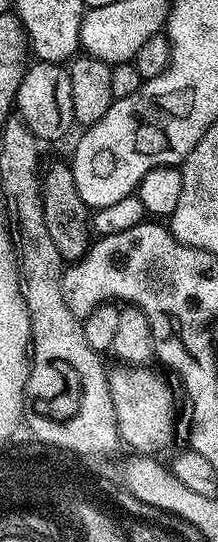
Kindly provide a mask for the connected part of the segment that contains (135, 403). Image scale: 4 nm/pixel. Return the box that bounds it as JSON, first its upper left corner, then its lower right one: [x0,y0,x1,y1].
[109,366,175,454]

